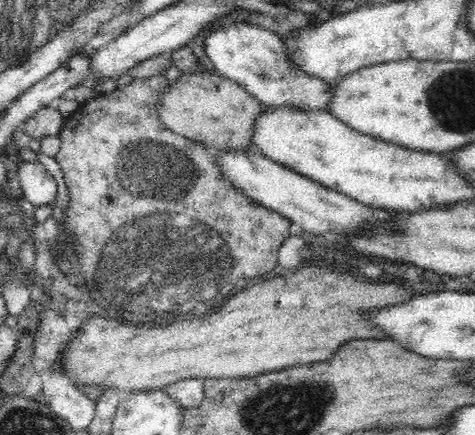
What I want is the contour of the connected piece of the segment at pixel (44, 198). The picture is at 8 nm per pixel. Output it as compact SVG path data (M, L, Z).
M21 161L17 171L24 197L28 202L42 206L56 200L58 184L42 163Z

